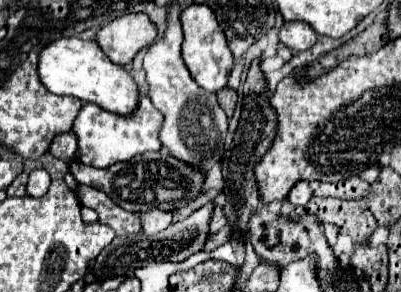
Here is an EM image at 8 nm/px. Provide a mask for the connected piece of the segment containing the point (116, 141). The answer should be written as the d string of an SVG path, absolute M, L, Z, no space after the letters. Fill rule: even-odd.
M142 96L138 112L134 112L134 116L114 116L94 104L84 104L74 120L74 132L78 132L76 158L96 168L108 168L116 162L126 162L142 152L160 150L162 146L158 140L160 124L162 116L158 116L158 110L150 104L148 96Z

